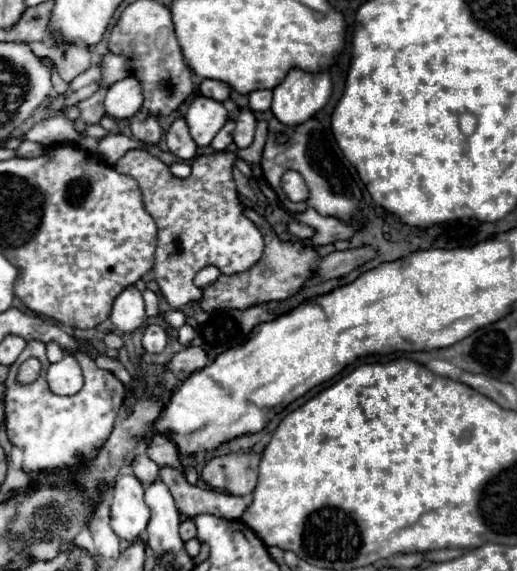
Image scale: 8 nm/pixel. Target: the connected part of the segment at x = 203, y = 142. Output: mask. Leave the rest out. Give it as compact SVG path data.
M198 95L186 113L186 123L190 127L190 135L198 147L208 147L210 141L216 137L220 127L226 123L228 115L220 101L208 99Z

